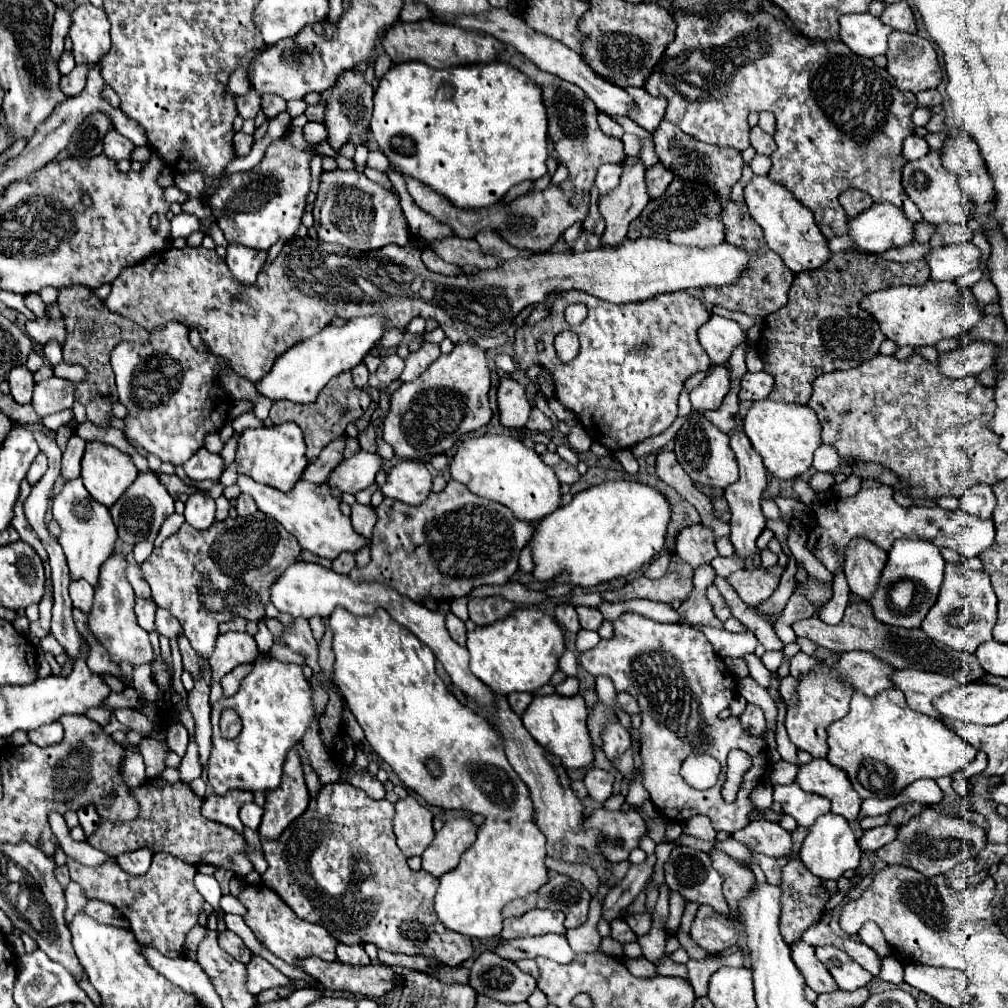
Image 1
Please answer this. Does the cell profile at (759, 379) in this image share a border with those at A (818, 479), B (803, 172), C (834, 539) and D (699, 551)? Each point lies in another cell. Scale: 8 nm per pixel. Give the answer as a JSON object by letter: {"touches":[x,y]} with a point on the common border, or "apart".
{"A":"apart","B":"apart","C":"apart","D":"apart"}

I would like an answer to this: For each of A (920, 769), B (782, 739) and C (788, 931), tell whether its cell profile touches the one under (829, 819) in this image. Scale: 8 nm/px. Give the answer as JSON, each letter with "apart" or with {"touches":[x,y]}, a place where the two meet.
{"A":"apart","B":"apart","C":{"touches":[809,869]}}

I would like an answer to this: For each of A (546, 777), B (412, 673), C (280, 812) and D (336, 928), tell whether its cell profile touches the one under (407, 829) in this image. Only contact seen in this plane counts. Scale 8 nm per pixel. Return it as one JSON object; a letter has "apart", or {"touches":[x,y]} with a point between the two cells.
{"A":"apart","B":{"touches":[417,796]},"C":"apart","D":{"touches":[395,834]}}

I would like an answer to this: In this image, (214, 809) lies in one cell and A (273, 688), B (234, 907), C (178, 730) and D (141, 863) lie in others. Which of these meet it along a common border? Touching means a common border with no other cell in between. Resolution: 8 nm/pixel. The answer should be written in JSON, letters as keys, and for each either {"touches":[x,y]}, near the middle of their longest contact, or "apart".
{"A":{"touches":[233,790]},"B":"apart","C":"apart","D":"apart"}

